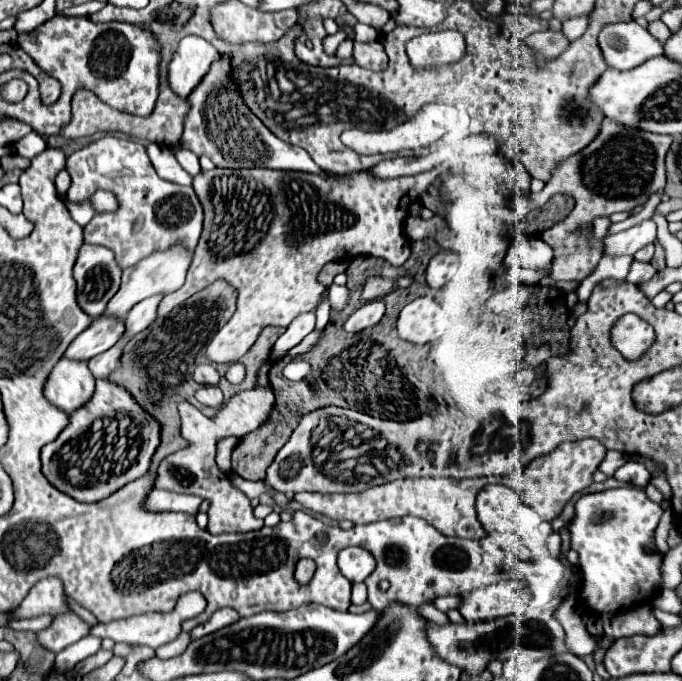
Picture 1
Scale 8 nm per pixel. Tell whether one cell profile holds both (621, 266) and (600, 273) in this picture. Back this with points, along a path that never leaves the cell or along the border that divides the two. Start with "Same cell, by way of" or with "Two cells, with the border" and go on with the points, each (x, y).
Same cell, by way of (620, 268)

